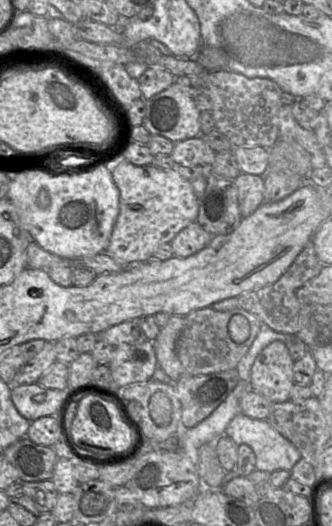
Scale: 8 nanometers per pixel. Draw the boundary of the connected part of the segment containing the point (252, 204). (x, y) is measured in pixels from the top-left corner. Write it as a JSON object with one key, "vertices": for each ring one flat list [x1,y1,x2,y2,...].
{"vertices":[[241,173,233,181,242,218,248,217,265,202,264,176]]}

